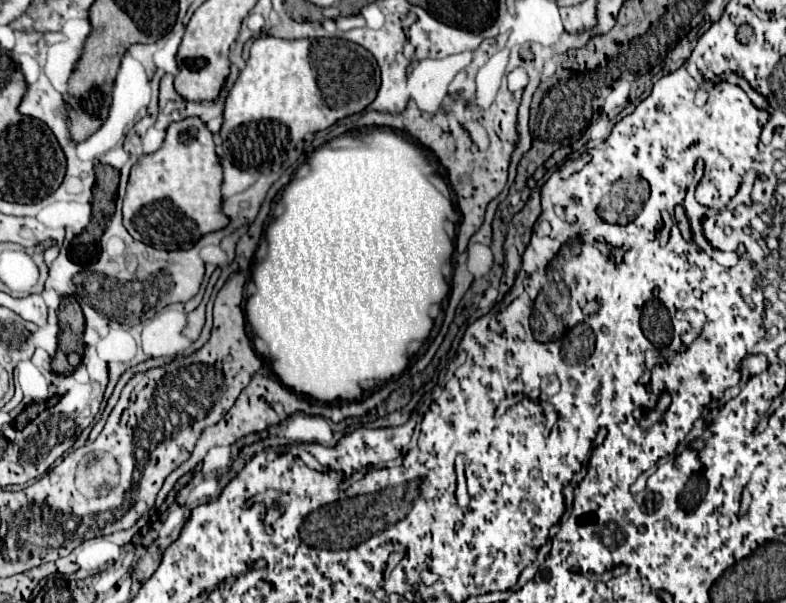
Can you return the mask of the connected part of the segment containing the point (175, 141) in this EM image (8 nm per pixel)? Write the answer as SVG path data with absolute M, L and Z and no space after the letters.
M186 117L182 121L174 121L168 127L166 139L156 153L150 153L134 163L124 197L122 215L124 227L136 241L166 251L192 249L204 235L220 231L230 223L230 217L226 217L222 211L222 165L214 149L214 137L208 127L198 117Z

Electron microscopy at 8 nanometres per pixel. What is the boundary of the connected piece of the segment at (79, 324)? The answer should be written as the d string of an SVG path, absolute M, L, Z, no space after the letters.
M62 297L60 309L60 343L58 343L58 359L54 359L54 371L66 371L68 363L60 357L68 353L84 353L84 315L74 297Z

